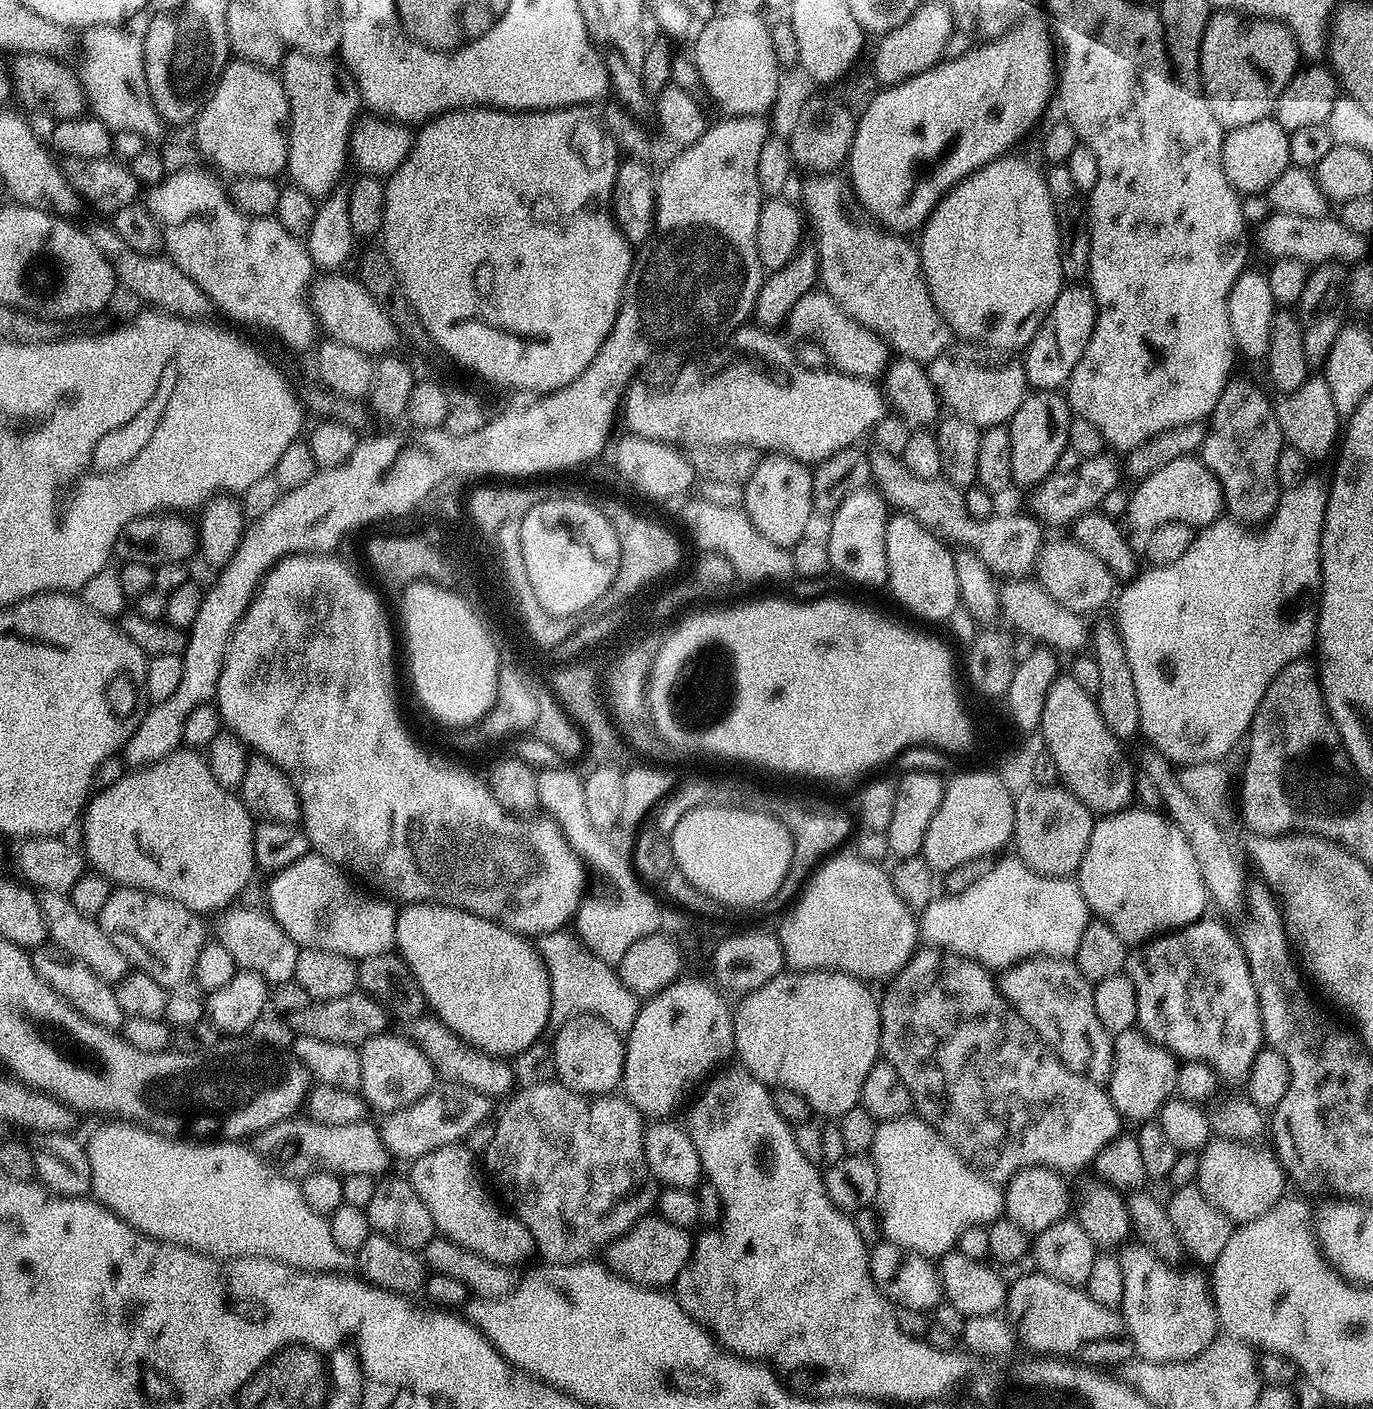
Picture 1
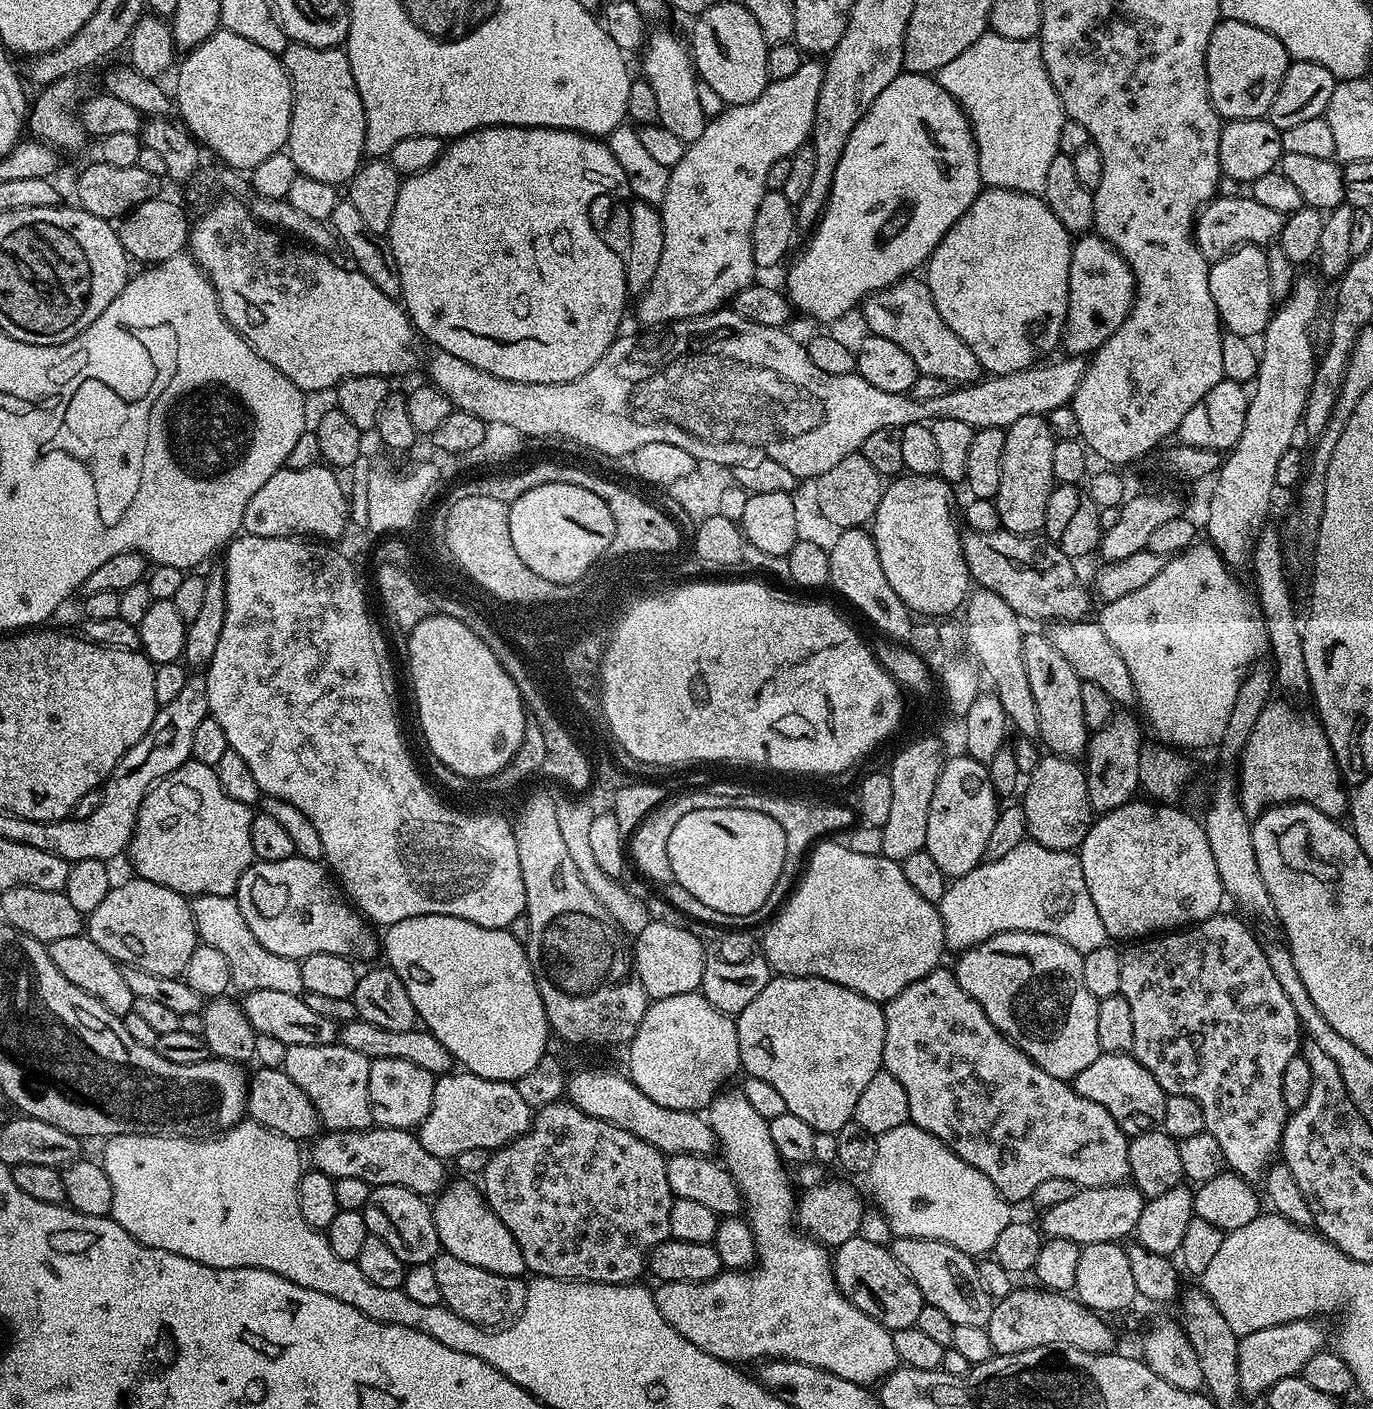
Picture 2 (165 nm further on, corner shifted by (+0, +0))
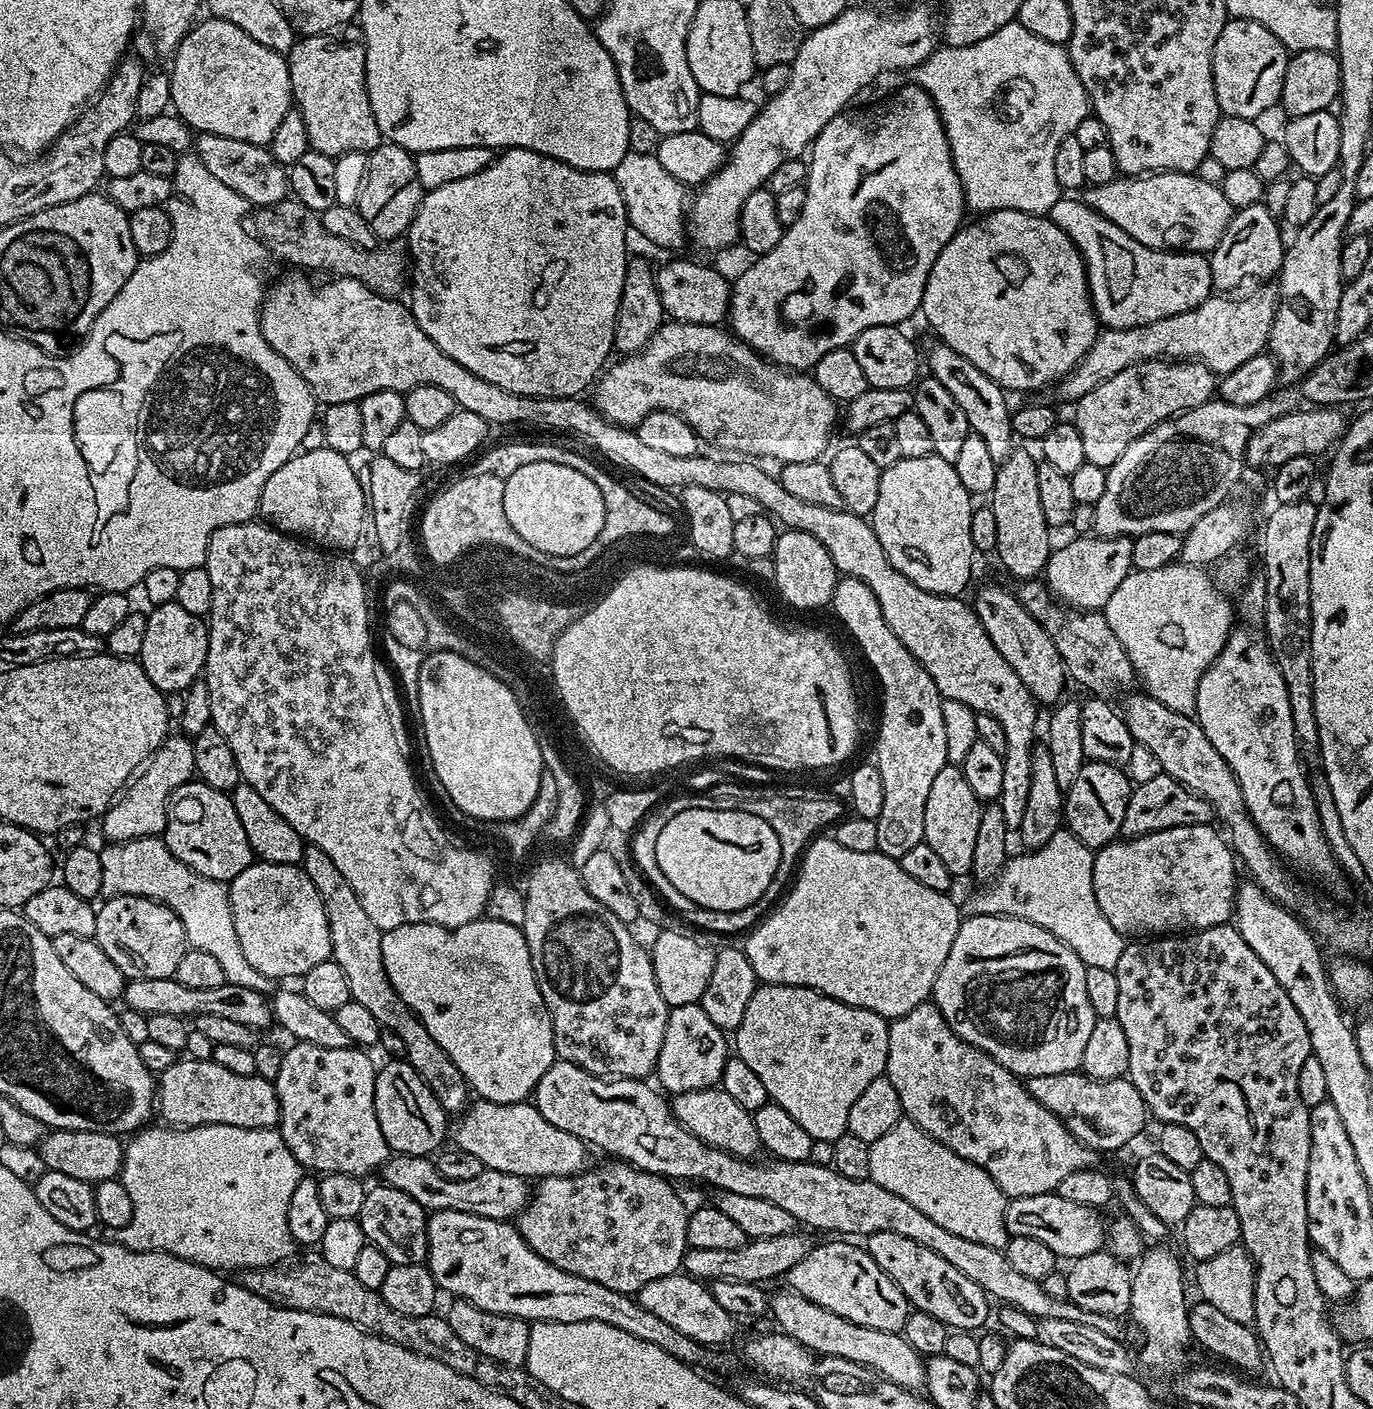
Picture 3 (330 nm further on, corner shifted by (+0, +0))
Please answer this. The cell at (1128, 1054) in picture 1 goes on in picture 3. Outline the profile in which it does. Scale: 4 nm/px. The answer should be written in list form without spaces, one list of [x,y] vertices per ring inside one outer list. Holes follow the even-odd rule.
[[[1077,1070],[1066,1074],[1042,1074],[1027,1077],[1028,1093],[1050,1114],[1054,1114],[1068,1127],[1070,1134],[1078,1138],[1086,1147],[1094,1149],[1098,1154],[1116,1152],[1124,1148],[1144,1128],[1144,1119],[1150,1113],[1144,1104],[1142,1094],[1127,1078],[1118,1080],[1095,1080]]]

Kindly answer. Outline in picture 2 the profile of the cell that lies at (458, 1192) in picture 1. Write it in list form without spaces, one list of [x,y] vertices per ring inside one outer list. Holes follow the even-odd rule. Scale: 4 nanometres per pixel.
[[[456,1178],[451,1184],[452,1181],[435,1197],[431,1205],[441,1249],[454,1254],[454,1258],[462,1258],[462,1262],[470,1262],[470,1266],[478,1266],[503,1276],[523,1277],[526,1269],[522,1250],[518,1250],[514,1234],[502,1226],[502,1218],[498,1218],[498,1214],[494,1214],[488,1205],[483,1191],[477,1185],[475,1188],[472,1185],[475,1183],[468,1178]]]

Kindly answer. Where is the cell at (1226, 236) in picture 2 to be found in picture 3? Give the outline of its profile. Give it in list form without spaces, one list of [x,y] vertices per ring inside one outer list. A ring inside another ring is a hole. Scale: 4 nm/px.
[[[1149,172],[1142,176],[1121,175],[1105,184],[1085,187],[1082,199],[1102,218],[1126,230],[1142,246],[1174,252],[1211,253],[1218,246],[1228,223],[1232,221],[1232,203],[1224,197],[1219,184],[1202,182],[1191,172]]]

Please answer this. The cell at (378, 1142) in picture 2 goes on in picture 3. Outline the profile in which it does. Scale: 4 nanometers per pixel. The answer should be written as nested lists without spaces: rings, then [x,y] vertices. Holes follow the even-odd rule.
[[[389,1155],[382,1175],[387,1187],[402,1190],[402,1194],[410,1194],[410,1198],[414,1198],[414,1202],[421,1204],[429,1213],[458,1210],[462,1214],[478,1214],[482,1218],[511,1221],[519,1217],[530,1199],[530,1184],[525,1177],[485,1168],[482,1174],[466,1182],[458,1182],[455,1178],[446,1178],[426,1156]]]

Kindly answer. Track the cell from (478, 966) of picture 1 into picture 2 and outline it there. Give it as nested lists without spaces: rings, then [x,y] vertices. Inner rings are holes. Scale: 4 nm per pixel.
[[[434,914],[433,916],[406,918],[397,924],[387,925],[385,932],[388,933],[382,936],[382,952],[388,955],[387,967],[393,968],[398,974],[398,978],[402,978],[402,986],[406,986],[406,994],[410,994],[410,1002],[414,1002],[414,1010],[419,1023],[427,1031],[432,1032],[434,1038],[438,1038],[438,1042],[442,1042],[442,1046],[446,1046],[446,1050],[452,1055],[453,1061],[461,1069],[487,1080],[520,1082],[523,1076],[524,1078],[531,1077],[531,1070],[546,1055],[546,1044],[550,1037],[550,1029],[546,1018],[546,1010],[542,1006],[542,998],[538,994],[536,979],[528,961],[528,949],[523,943],[520,943],[518,938],[514,938],[511,930],[506,928],[483,928],[474,922],[466,922],[462,918]]]

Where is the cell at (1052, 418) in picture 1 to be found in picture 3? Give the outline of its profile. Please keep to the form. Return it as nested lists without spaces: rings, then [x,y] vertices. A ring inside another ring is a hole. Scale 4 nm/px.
[[[1013,449],[996,469],[995,486],[990,493],[990,507],[997,519],[996,558],[1019,581],[1039,577],[1051,556],[1052,530],[1048,527],[1039,503],[1037,459],[1026,450]]]

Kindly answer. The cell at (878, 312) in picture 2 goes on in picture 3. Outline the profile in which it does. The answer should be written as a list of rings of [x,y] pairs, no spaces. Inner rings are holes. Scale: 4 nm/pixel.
[[[939,342],[933,344],[928,356],[926,352],[927,371],[938,382],[942,382],[942,386],[946,386],[946,390],[954,397],[954,402],[962,406],[969,429],[977,432],[982,442],[986,442],[986,446],[990,449],[990,458],[998,462],[1007,459],[1014,449],[1014,437],[1012,435],[1012,412],[1010,407],[1008,408],[1007,398],[1009,397],[1005,389],[998,387],[990,378],[986,378],[982,370],[966,362],[966,358],[958,354],[958,350],[950,350],[950,346]]]

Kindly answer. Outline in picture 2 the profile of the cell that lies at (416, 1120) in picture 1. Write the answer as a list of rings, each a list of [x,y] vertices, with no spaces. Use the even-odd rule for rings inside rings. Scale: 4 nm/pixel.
[[[467,1070],[441,1075],[434,1086],[430,1114],[426,1114],[418,1129],[422,1146],[448,1162],[462,1150],[495,1150],[518,1139],[532,1124],[534,1108],[516,1088],[519,1087],[507,1080],[487,1080]]]

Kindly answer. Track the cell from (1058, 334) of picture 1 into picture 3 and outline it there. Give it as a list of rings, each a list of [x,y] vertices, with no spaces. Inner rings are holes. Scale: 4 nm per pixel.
[[[1061,198],[1046,215],[1076,243],[1084,259],[1092,309],[1104,328],[1146,326],[1196,308],[1213,295],[1212,265],[1207,255],[1142,246],[1080,198]]]

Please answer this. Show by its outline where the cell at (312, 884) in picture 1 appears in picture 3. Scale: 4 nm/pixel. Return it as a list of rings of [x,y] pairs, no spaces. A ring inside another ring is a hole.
[[[253,862],[230,881],[228,897],[234,914],[234,930],[238,930],[238,942],[242,942],[242,954],[246,954],[254,970],[273,978],[300,978],[310,966],[318,966],[318,962],[326,962],[331,957],[326,910],[303,867]]]

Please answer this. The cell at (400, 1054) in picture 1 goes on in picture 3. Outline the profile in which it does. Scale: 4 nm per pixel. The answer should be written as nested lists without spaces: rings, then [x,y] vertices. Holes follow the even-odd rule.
[[[393,1059],[388,1063],[377,1071],[374,1086],[374,1110],[378,1114],[378,1126],[382,1126],[382,1134],[386,1134],[386,1142],[393,1153],[431,1157],[437,1150],[443,1149],[449,1139],[449,1113],[444,1111],[430,1086],[422,1082],[408,1063],[403,1059]]]

